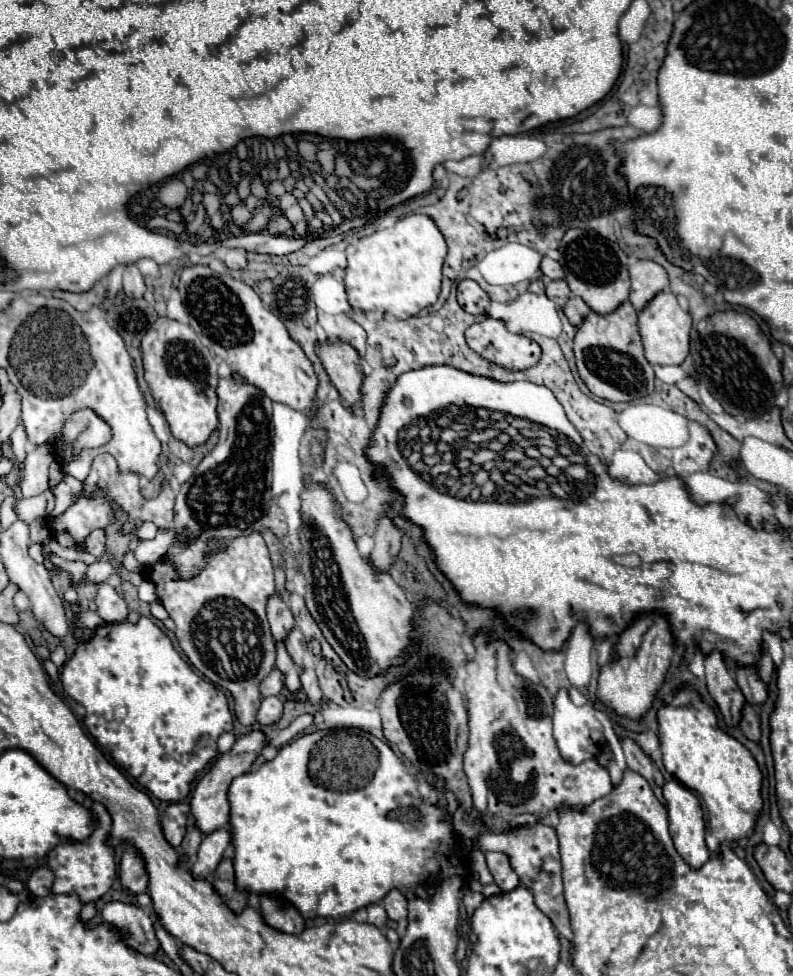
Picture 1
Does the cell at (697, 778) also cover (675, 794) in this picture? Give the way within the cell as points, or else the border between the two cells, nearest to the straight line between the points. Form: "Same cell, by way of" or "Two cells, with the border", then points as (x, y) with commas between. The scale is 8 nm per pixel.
Two cells, with the border (674, 778), (681, 785), (687, 787), (687, 789), (695, 792), (700, 799), (706, 827), (706, 844), (711, 857)

